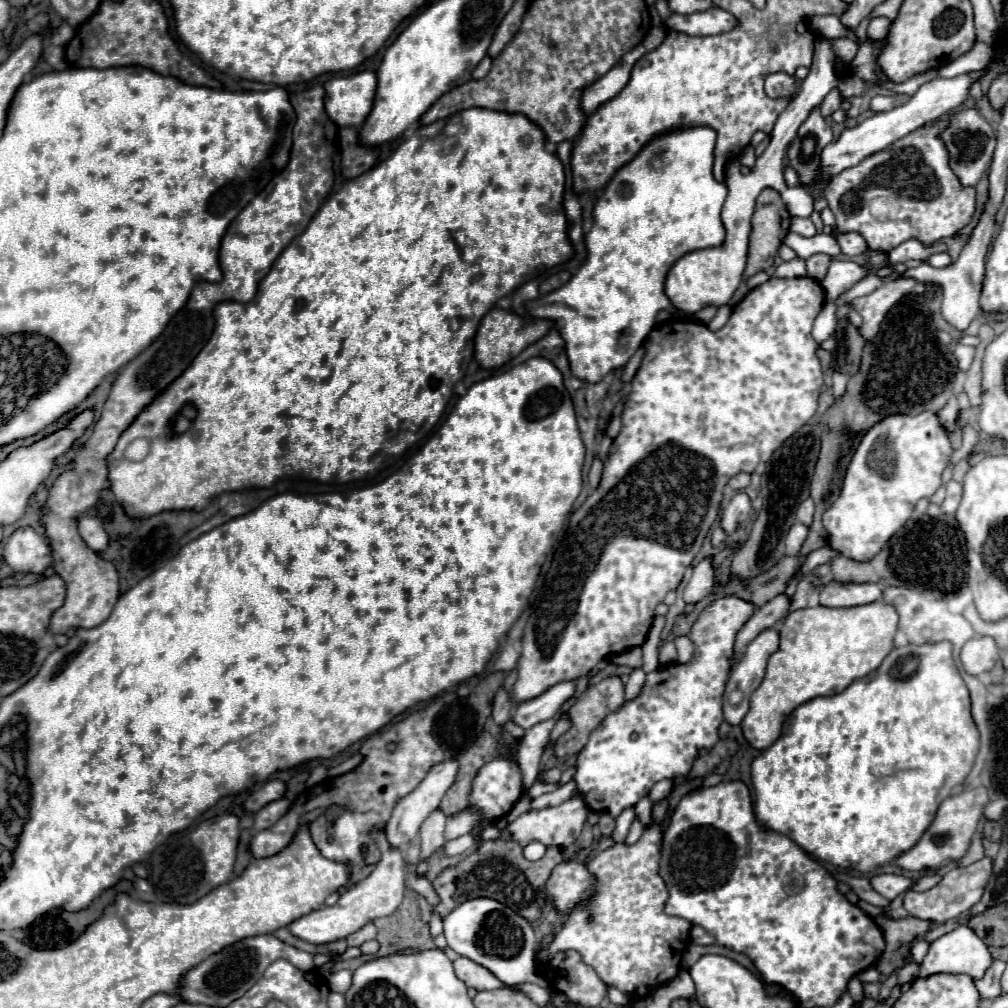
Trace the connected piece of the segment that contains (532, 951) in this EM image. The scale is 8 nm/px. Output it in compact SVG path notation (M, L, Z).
M474 898L456 906L444 918L444 936L454 952L488 968L504 984L534 982L548 986L548 980L536 968L536 936L532 924L498 900Z

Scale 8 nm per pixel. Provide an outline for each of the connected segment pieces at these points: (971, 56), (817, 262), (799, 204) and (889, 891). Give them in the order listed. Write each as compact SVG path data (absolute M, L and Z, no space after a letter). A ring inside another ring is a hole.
M976 42L970 52L966 52L964 56L960 56L956 60L952 60L950 64L942 66L938 72L944 78L954 78L954 76L964 74L968 70L980 70L982 66L988 64L988 60L990 60L988 54L990 54L990 46L984 44L984 42Z
M816 254L816 256L810 256L806 260L806 264L808 264L808 276L814 278L814 280L818 280L818 282L822 282L824 276L826 276L826 270L830 266L830 256Z
M796 186L796 188L788 188L786 192L780 192L780 194L784 194L784 204L792 216L810 218L812 210L814 210L814 200L808 194L808 190L804 190L802 186Z
M876 874L870 882L872 882L872 888L888 900L894 900L896 896L912 890L912 886L916 884L916 880L896 874Z

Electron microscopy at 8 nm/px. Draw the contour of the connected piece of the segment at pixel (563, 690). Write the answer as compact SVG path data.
M572 680L560 682L550 690L546 690L544 694L540 694L538 698L518 704L518 708L514 710L514 722L524 730L528 730L538 722L550 720L556 716L562 704L574 696L574 692L576 692L576 684Z

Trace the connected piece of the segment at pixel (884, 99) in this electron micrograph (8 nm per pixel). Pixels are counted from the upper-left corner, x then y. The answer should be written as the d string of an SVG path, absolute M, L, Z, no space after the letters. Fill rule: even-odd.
M896 94L896 96L876 96L876 98L872 98L870 108L872 108L874 112L886 112L886 110L892 110L894 106L904 104L904 98L906 98L906 94Z

